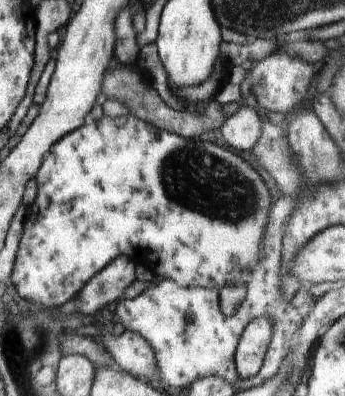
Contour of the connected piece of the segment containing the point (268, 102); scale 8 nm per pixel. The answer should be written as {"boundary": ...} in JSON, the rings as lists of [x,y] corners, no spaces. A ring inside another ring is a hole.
{"boundary":[[[282,49],[270,53],[248,72],[248,82],[251,94],[264,111],[276,111],[276,113],[290,113],[294,107],[302,105],[305,100],[308,87],[314,76],[313,63],[308,63],[300,57],[294,57]]]}

